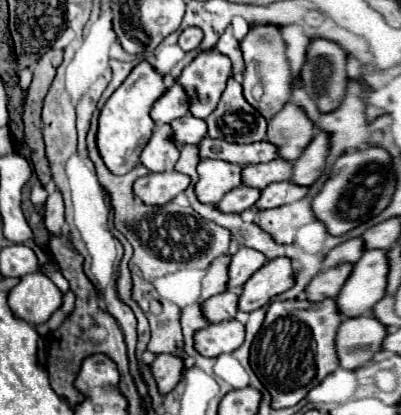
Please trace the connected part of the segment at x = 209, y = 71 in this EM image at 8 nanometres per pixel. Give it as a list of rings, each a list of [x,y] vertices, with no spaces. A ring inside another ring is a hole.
[[[218,49],[200,51],[188,67],[182,69],[180,83],[190,93],[190,113],[194,117],[206,119],[220,101],[224,93],[226,81],[232,75],[232,63],[228,55],[220,53]],[[196,91],[196,99],[194,99]]]

